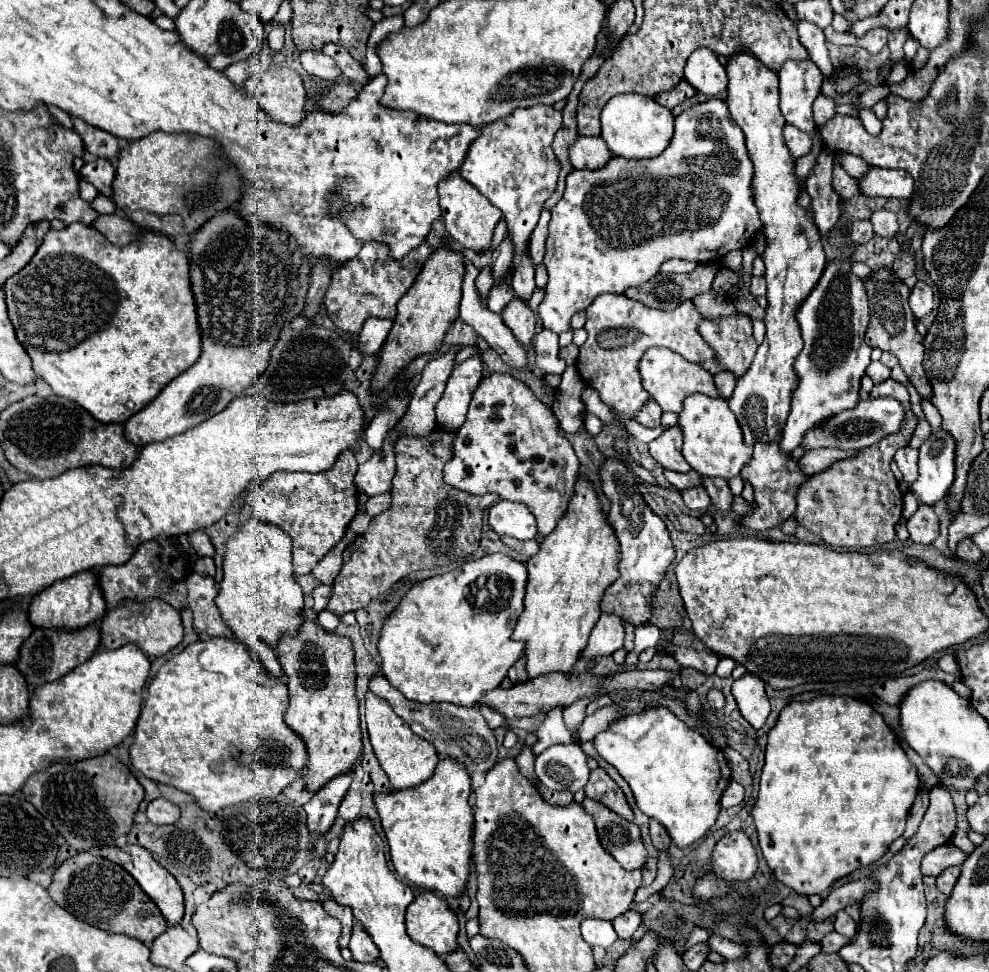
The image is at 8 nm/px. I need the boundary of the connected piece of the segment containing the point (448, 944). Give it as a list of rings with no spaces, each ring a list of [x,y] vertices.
[[[435,892],[419,894],[405,914],[407,934],[421,946],[445,956],[457,950],[459,920],[457,912],[449,908],[447,900]]]

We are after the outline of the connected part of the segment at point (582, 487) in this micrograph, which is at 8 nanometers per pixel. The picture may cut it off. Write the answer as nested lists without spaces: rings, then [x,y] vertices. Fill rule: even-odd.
[[[579,478],[569,512],[557,528],[541,540],[539,552],[527,560],[529,582],[525,608],[517,620],[513,640],[525,642],[527,676],[537,678],[549,672],[571,674],[587,646],[589,634],[601,616],[601,598],[609,584],[619,578],[619,546],[611,524],[601,512],[599,498],[589,480]]]

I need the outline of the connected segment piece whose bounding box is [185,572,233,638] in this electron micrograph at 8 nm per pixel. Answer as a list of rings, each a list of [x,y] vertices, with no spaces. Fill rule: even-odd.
[[[197,572],[185,576],[187,582],[187,602],[193,612],[193,628],[197,634],[233,638],[233,632],[223,622],[215,606],[215,596],[219,594],[213,578],[203,578]]]

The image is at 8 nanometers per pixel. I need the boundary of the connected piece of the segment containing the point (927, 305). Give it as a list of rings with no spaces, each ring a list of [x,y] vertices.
[[[917,282],[913,288],[911,288],[911,294],[909,294],[909,306],[915,314],[915,318],[923,318],[931,312],[933,308],[933,290],[927,282]]]

